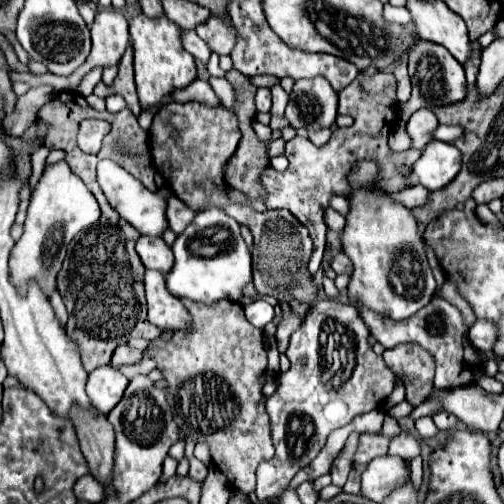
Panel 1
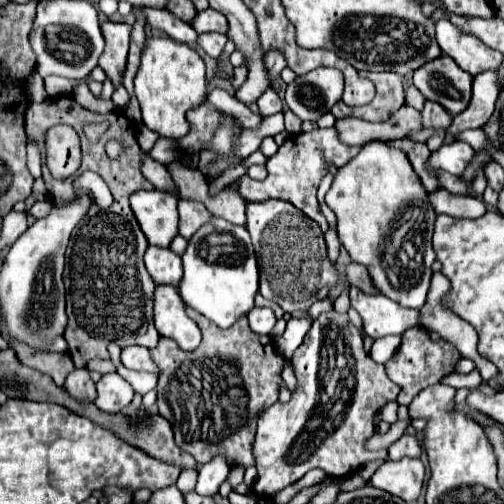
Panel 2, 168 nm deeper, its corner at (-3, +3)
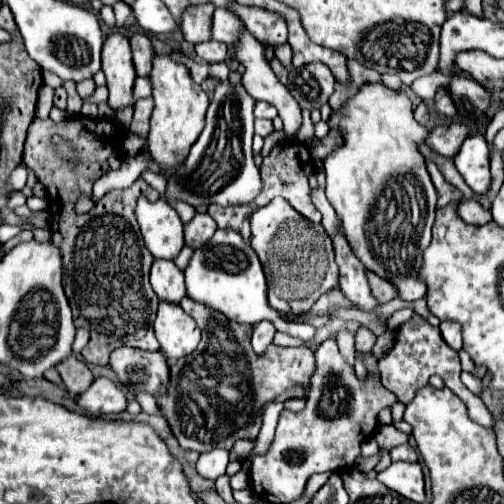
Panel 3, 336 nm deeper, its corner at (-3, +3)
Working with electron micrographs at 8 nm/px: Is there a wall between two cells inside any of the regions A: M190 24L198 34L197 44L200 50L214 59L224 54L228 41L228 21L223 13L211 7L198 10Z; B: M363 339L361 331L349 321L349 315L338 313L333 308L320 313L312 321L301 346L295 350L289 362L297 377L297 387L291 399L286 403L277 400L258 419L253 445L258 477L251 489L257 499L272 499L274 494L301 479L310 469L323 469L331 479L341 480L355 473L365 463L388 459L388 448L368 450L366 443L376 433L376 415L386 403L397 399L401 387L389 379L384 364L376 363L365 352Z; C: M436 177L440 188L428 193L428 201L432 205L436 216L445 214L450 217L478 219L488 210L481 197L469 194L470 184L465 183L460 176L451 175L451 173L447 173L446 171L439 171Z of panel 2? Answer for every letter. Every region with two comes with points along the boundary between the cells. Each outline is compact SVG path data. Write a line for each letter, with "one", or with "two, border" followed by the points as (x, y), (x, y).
A: two, border (198, 34), (218, 31), (226, 35)
B: one
C: two, border (440, 187), (442, 186), (454, 194), (468, 194)

